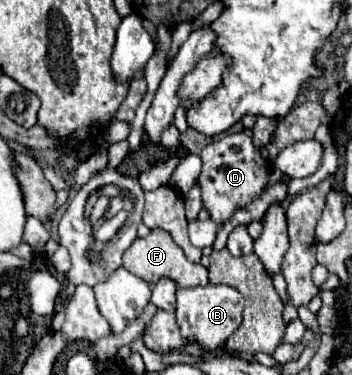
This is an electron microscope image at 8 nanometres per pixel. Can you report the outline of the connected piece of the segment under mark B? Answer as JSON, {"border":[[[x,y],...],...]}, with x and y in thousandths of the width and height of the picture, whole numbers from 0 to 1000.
{"border":[[[588,757],[582,768],[509,768],[497,837],[520,901],[531,901],[537,912],[560,912],[577,928],[616,928],[679,875],[690,837],[690,789],[656,763]]]}

